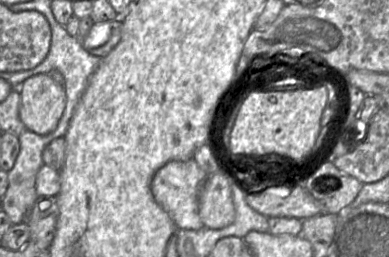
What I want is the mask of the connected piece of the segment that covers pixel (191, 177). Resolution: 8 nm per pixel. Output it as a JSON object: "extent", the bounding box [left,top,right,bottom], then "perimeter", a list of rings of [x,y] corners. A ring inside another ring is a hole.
{"extent":[151,158,206,230],"perimeter":[[[193,158],[169,161],[155,172],[151,182],[153,197],[167,212],[177,228],[199,230],[204,227],[198,208],[200,186],[206,177],[206,172]]]}

